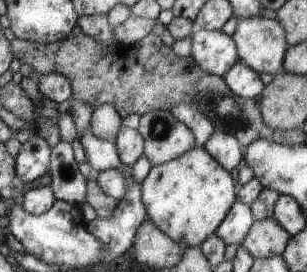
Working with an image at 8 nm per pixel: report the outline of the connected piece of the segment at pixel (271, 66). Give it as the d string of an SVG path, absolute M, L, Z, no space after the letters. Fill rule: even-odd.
M249 17L237 20L237 28L233 32L233 39L237 42L238 60L249 68L261 74L275 74L281 71L281 65L288 49L286 32L277 19L263 17Z

